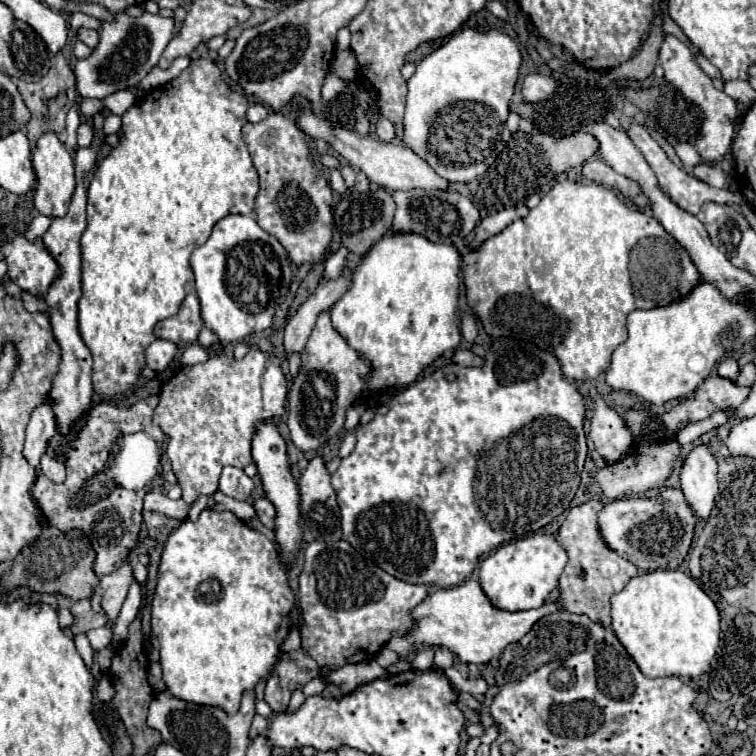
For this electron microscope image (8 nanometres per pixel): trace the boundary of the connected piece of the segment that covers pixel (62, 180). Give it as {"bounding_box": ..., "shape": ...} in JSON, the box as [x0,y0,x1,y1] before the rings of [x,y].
{"bounding_box":[33,133,75,219],"shape":[[[45,133],[39,139],[37,151],[33,153],[33,169],[37,175],[37,185],[35,185],[35,195],[33,195],[35,209],[51,219],[67,215],[67,207],[75,191],[75,163],[73,163],[73,157],[67,153],[65,145],[57,139],[57,135]]]}

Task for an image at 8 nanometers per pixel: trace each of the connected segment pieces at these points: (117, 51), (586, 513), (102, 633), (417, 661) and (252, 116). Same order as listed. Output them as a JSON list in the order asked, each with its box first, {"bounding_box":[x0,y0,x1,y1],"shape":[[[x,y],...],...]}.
[{"bounding_box":[75,13,173,99],"shape":[[[117,13],[113,23],[103,23],[99,45],[93,49],[93,53],[75,63],[79,93],[91,99],[105,99],[115,91],[139,85],[139,81],[157,65],[161,53],[173,39],[173,27],[173,19],[147,19],[147,13],[141,17]]]},{"bounding_box":[557,501,637,627],"shape":[[[587,501],[585,505],[571,507],[567,519],[559,527],[557,541],[563,545],[563,549],[569,555],[569,561],[561,573],[559,579],[559,591],[563,607],[571,613],[585,613],[591,621],[609,627],[611,615],[609,615],[609,599],[611,595],[619,593],[631,577],[637,575],[637,567],[629,563],[627,559],[615,555],[603,539],[599,539],[599,529],[595,527],[595,515],[603,507],[599,501]]]},{"bounding_box":[87,627,113,651],"shape":[[[111,627],[91,629],[91,631],[87,633],[87,637],[89,637],[89,641],[91,641],[91,647],[93,647],[95,651],[101,651],[101,649],[105,649],[105,647],[111,643],[111,639],[113,639],[113,629],[111,629]]]},{"bounding_box":[412,647,434,670],"shape":[[[424,647],[417,651],[417,654],[412,660],[412,669],[425,670],[433,666],[434,652],[430,647]]]},{"bounding_box":[247,103,269,123],"shape":[[[253,103],[253,105],[247,109],[247,121],[249,121],[249,123],[259,123],[259,121],[263,121],[267,115],[269,115],[269,109],[267,109],[265,105],[261,105],[261,103]]]}]

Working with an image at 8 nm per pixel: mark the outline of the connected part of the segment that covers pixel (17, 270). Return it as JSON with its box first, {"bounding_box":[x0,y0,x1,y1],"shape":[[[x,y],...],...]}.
{"bounding_box":[1,221,59,297],"shape":[[[17,221],[15,229],[19,229],[17,235],[13,235],[13,239],[1,247],[9,265],[9,277],[21,289],[41,297],[59,275],[59,267],[55,259],[51,259],[51,255],[47,255],[47,251],[43,249],[41,239],[37,239],[35,243],[25,239],[23,221]]]}

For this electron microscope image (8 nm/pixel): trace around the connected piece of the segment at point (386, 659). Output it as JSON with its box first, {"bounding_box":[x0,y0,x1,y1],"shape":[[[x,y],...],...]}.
{"bounding_box":[375,647,399,669],"shape":[[[383,647],[383,649],[377,653],[375,661],[387,669],[389,665],[393,665],[393,663],[397,663],[397,661],[399,661],[399,655],[397,655],[395,651],[391,651],[389,647]]]}

